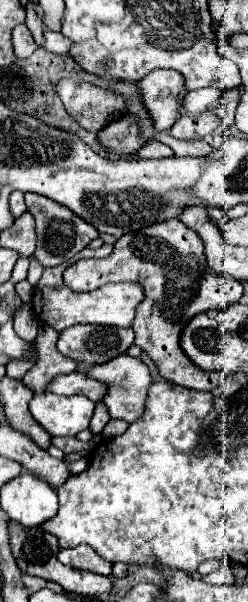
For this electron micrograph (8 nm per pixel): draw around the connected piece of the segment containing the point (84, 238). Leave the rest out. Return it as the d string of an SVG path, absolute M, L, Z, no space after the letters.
M25 192L25 204L27 204L27 210L37 220L39 244L37 244L37 250L35 250L35 258L43 266L59 266L59 264L71 260L91 240L95 240L99 236L99 232L97 232L97 228L93 228L93 224L87 224L75 212L71 212L69 208L65 208L63 204L57 204L55 200L51 200L47 196L41 196L41 194L35 194L35 192Z

